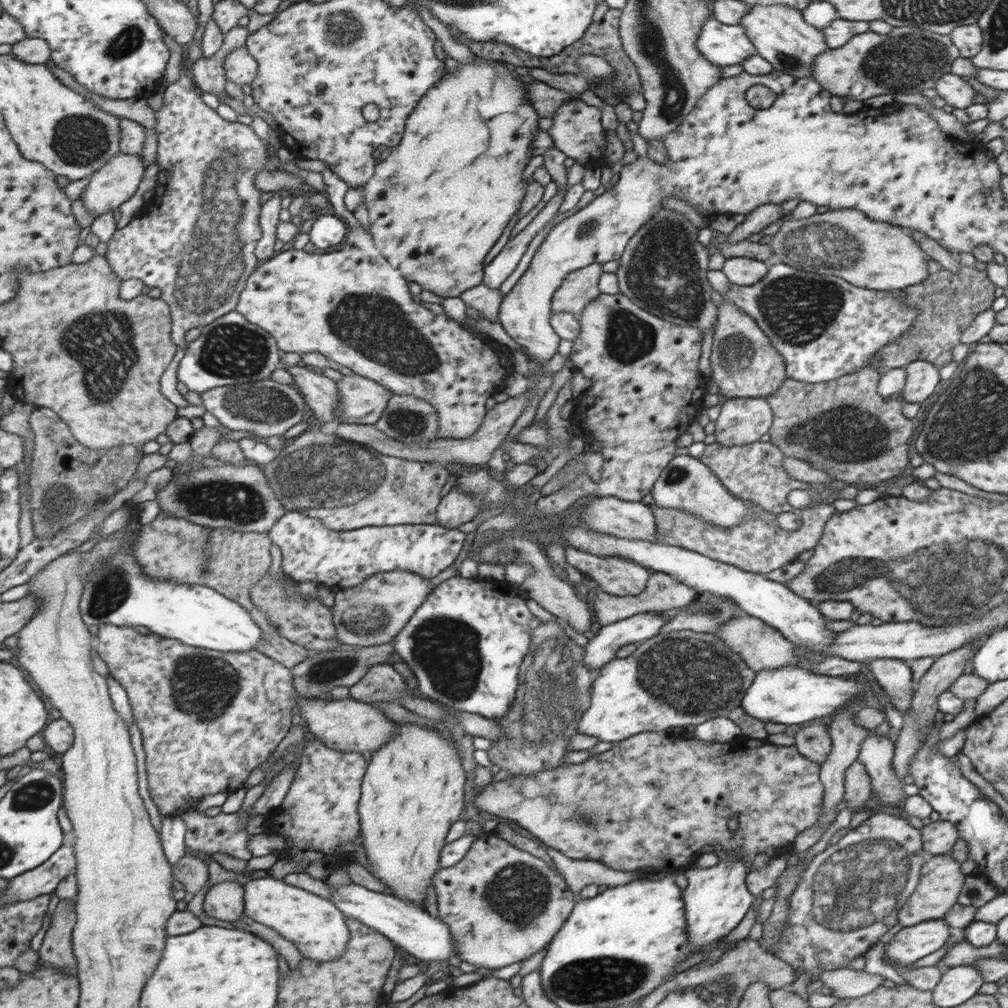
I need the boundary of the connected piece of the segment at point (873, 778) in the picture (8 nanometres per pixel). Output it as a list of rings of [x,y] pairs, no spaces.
[[[870,730],[865,740],[860,742],[856,760],[869,775],[872,792],[871,798],[887,808],[895,808],[901,798],[903,783],[898,781],[891,768],[894,743],[888,736],[877,736]]]

